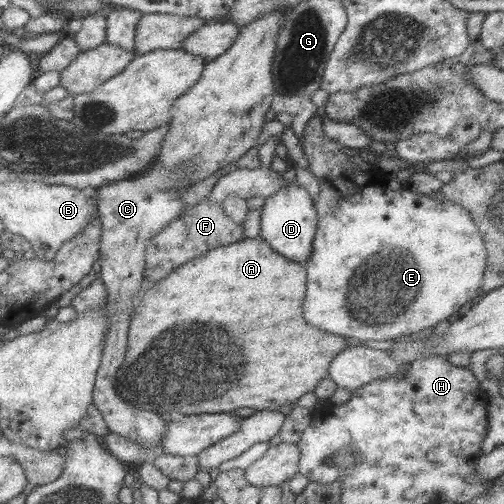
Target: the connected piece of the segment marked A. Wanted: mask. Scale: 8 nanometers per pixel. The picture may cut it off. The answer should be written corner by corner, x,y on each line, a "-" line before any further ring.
260,236
252,239
244,238
225,246
216,246
184,262
181,266
177,266
177,269
171,271
165,279
158,281
156,286
149,287
146,293
142,295
140,303
134,308
128,326
127,352
124,354
124,362
118,369
114,382
118,393
123,397
123,400
133,403
136,408
144,411
156,409
161,414
170,412
175,416
225,413
237,408
277,411
279,406
294,405
299,396
313,391
317,382
328,376
328,364
339,352
348,347
345,337
325,334
325,332
309,326
303,320
301,304
303,304
303,296
305,296
305,278
307,276
305,276
305,265
303,263
282,257
281,254
267,245

